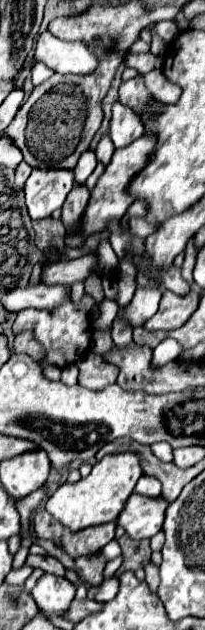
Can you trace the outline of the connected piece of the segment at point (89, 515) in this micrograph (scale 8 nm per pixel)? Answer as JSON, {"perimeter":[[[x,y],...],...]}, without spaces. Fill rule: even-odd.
{"perimeter":[[[130,451],[110,453],[92,467],[92,473],[88,477],[82,477],[78,483],[60,485],[56,493],[53,493],[46,501],[46,509],[48,513],[52,513],[54,519],[58,519],[62,525],[66,525],[72,531],[80,531],[90,525],[116,521],[128,497],[132,495],[136,481],[142,477],[142,473],[144,471],[140,467],[140,459],[136,453],[130,453]]]}

